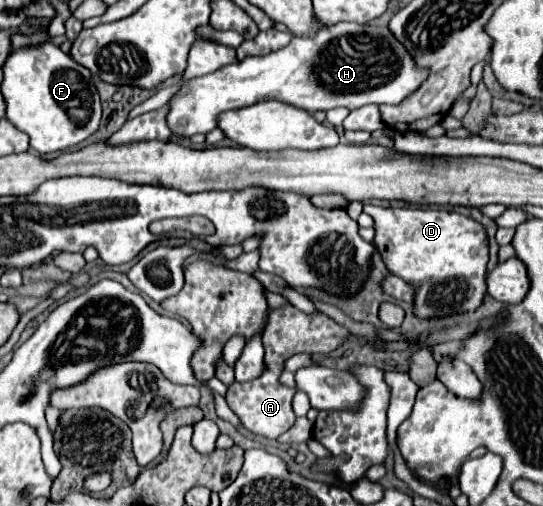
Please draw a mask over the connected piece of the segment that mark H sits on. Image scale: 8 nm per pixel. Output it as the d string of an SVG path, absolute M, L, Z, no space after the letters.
M336 23L328 29L318 31L314 37L292 37L292 41L278 51L272 51L268 55L260 57L246 57L240 63L224 65L216 69L214 73L200 75L194 79L188 79L180 85L180 89L172 95L168 101L168 113L166 121L174 135L192 137L196 133L210 133L218 127L218 117L224 111L230 109L242 109L250 107L260 101L276 99L284 101L288 105L300 107L304 111L330 111L334 107L346 107L346 109L358 109L368 103L400 103L406 95L410 95L422 81L426 79L426 71L416 69L412 57L402 47L402 43L390 33L388 27L376 27L376 25L358 25L358 23Z

